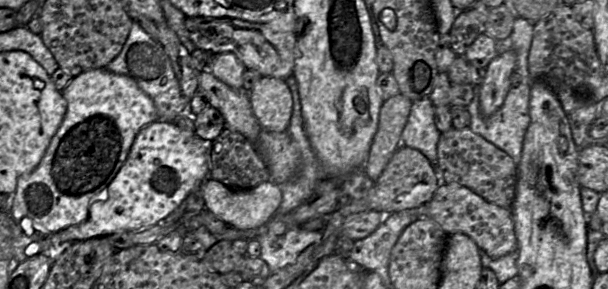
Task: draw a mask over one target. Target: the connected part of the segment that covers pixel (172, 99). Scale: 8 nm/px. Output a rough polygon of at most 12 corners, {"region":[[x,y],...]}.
{"region":[[135,21],[106,67],[130,77],[160,121],[192,115],[169,56]]}

